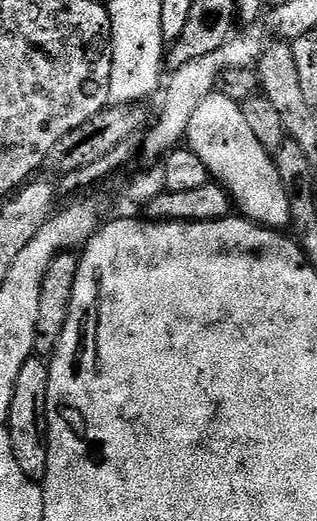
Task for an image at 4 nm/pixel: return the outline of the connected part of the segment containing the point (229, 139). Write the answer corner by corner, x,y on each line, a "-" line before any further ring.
214,91
206,99
202,99
202,103
198,103
198,111
194,111
194,119
190,119
186,138
187,148
194,150
198,159
206,163
209,178
217,185
224,186
224,190
232,196
235,208
247,220
255,221
257,225
263,225
265,229
287,230
292,224
288,192
284,190
284,184
278,175
278,167
273,154
266,147
262,147
262,143
258,143
258,138
247,125
240,107
241,102
227,98
219,91

